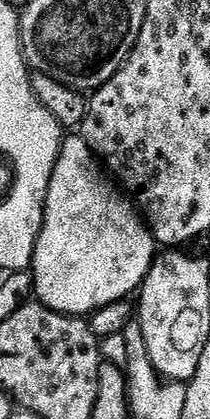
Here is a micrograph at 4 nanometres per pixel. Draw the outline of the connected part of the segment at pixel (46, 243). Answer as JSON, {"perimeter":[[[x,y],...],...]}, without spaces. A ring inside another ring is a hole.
{"perimeter":[[[68,136],[59,149],[57,163],[49,179],[47,202],[43,208],[43,226],[35,244],[34,296],[39,296],[36,298],[42,304],[48,305],[50,309],[56,309],[58,313],[90,315],[109,303],[130,298],[142,286],[156,256],[155,236],[147,228],[147,223],[138,208],[124,196],[120,186],[108,176],[99,158],[89,147],[89,143],[85,143],[83,136]]]}

